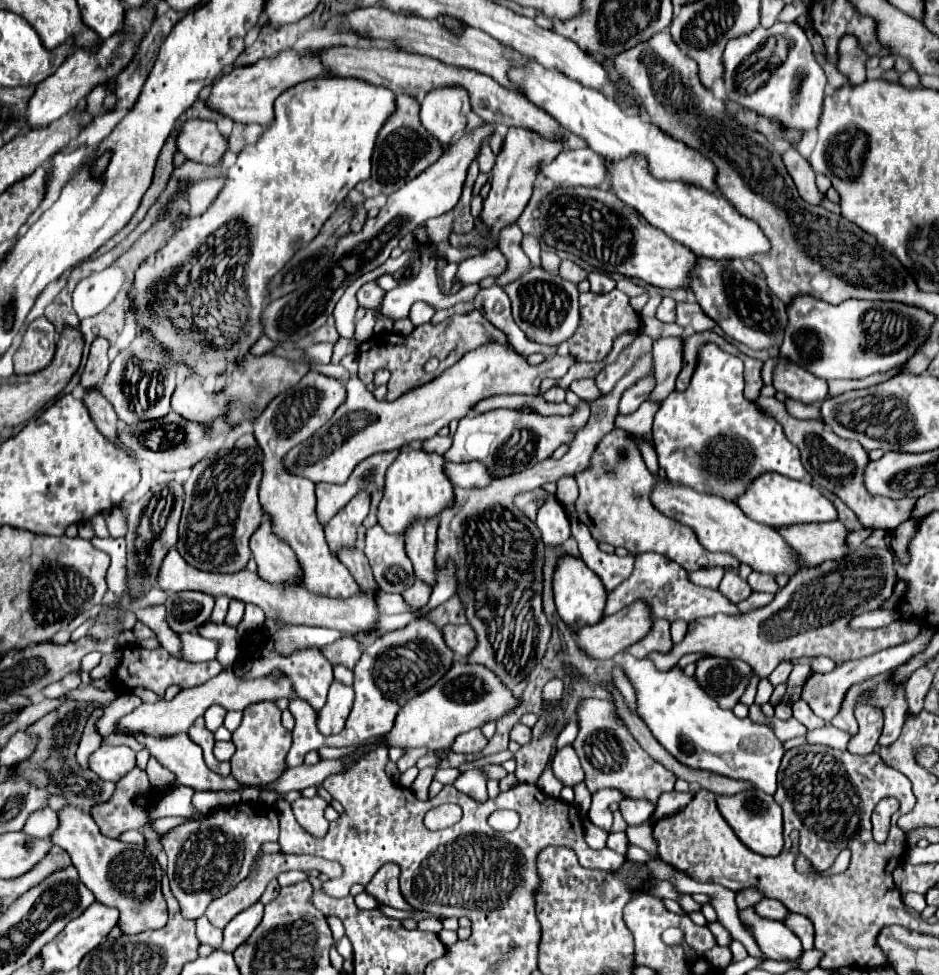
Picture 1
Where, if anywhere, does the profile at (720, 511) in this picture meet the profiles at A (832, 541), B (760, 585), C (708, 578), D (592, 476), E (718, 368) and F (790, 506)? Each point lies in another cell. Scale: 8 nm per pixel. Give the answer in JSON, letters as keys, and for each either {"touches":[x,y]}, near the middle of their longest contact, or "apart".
{"A":{"touches":[789,547]},"B":{"touches":[763,573]},"C":"apart","D":{"touches":[689,527]},"E":{"touches":[701,490]},"F":{"touches":[751,518]}}

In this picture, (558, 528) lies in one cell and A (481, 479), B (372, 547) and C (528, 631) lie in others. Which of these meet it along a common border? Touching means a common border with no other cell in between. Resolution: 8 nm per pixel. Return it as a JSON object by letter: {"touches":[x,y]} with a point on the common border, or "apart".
{"A":"apart","B":"apart","C":{"touches":[540,532]}}

